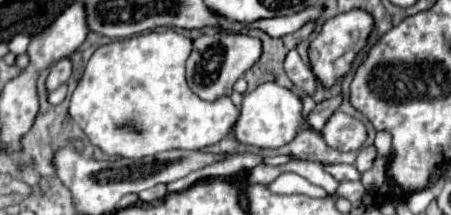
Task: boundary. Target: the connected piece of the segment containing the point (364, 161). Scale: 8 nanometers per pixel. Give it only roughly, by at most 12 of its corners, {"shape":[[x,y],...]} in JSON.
{"shape":[[361,148],[359,160],[355,164],[359,172],[369,170],[377,148]]}

